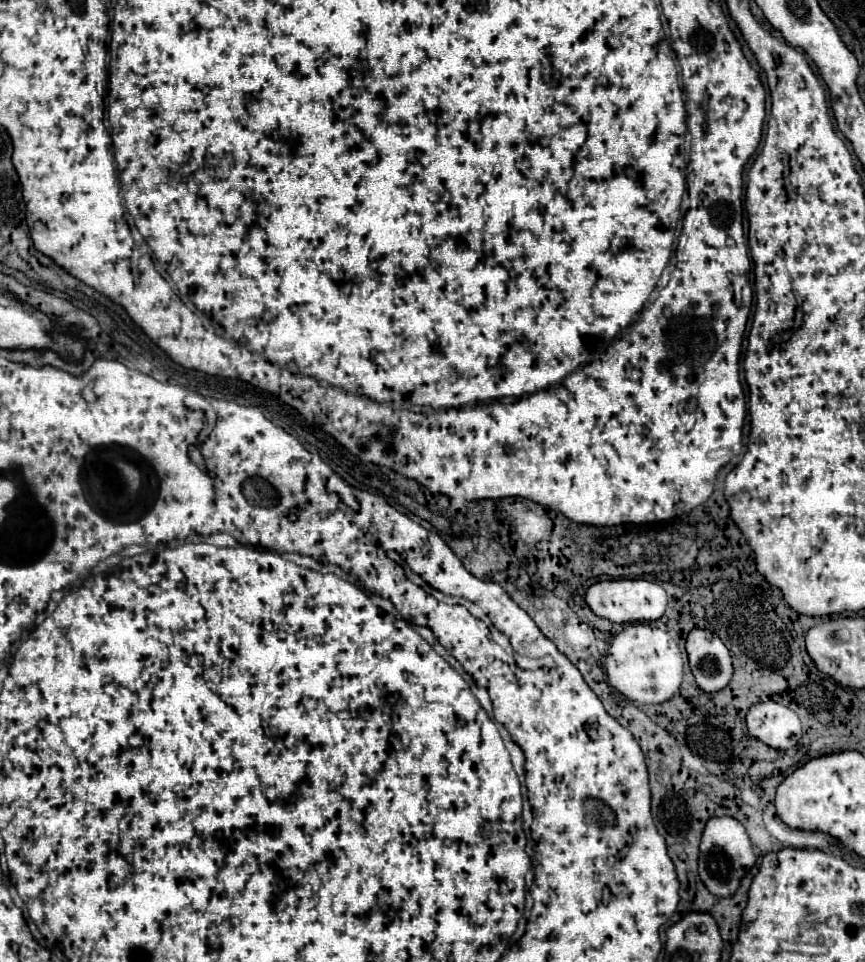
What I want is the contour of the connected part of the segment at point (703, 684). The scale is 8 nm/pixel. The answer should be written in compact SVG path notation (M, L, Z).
M693 629L687 635L685 649L695 681L705 693L719 691L727 681L731 681L733 667L729 649L713 631Z

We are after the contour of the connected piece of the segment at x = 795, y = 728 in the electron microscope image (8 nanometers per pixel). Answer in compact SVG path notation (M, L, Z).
M775 701L752 706L746 723L752 737L773 749L791 749L801 739L801 721L795 711Z

